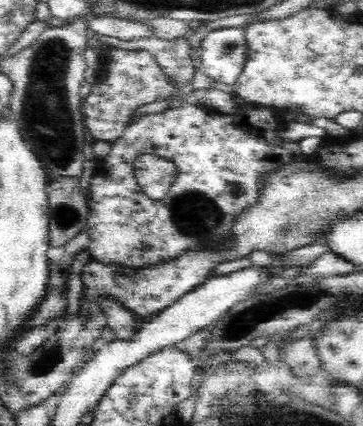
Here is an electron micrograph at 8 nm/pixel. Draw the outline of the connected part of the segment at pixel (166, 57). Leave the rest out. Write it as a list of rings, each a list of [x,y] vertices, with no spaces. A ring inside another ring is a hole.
[[[102,36],[102,42],[110,47],[124,50],[146,50],[161,64],[163,71],[176,81],[177,88],[191,87],[195,66],[191,58],[191,45],[183,37],[165,40],[151,36],[151,38],[137,38],[135,40],[119,40],[113,36]]]

